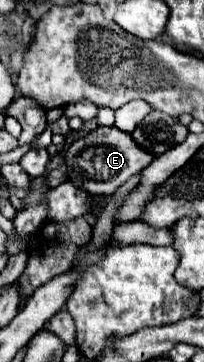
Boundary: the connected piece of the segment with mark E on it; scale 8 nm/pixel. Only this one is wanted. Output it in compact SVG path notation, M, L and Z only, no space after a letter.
M98 126L94 132L72 140L64 152L68 182L72 182L80 190L86 190L92 196L114 194L114 190L120 184L124 184L132 174L146 168L152 162L152 158L152 154L144 152L134 144L130 134L118 130L116 126Z

